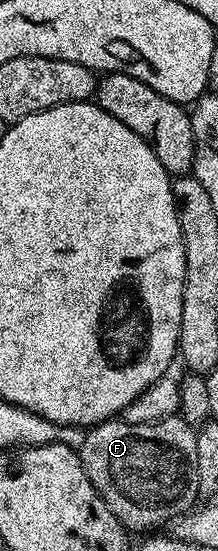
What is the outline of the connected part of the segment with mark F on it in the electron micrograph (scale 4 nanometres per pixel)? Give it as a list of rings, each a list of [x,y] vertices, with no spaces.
[[[119,418],[87,428],[80,460],[102,501],[129,532],[148,531],[187,515],[201,498],[197,432],[185,419],[126,423]]]

